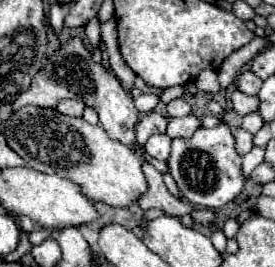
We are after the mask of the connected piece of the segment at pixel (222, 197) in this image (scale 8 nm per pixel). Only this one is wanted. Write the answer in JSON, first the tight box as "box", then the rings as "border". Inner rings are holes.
{"box":[169,123,243,209],"border":[[[221,123],[215,129],[197,129],[189,139],[173,139],[171,155],[169,155],[169,169],[171,175],[181,191],[181,195],[201,207],[217,209],[233,201],[243,189],[243,175],[241,175],[241,157],[235,151],[235,141],[231,129]]]}

